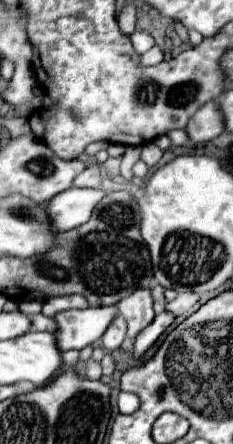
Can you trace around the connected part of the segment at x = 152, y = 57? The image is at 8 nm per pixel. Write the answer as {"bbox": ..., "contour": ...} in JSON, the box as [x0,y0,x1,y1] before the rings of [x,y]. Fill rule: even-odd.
{"bbox":[141,45,163,65],"contour":[[[153,45],[149,51],[145,51],[143,55],[141,55],[141,65],[157,65],[157,63],[161,63],[163,61],[163,51],[157,47],[157,45]]]}

